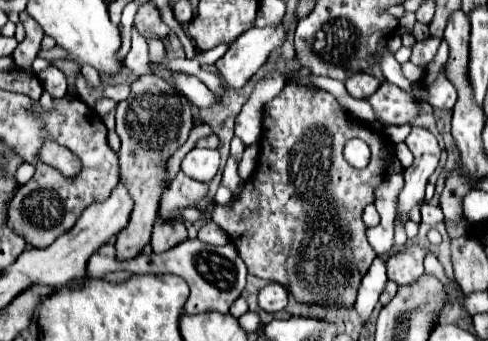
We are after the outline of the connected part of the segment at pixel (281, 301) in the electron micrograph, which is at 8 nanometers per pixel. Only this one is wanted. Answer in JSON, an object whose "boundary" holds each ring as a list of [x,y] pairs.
{"boundary":[[[267,283],[261,291],[259,291],[259,307],[267,313],[277,313],[281,309],[285,309],[287,305],[287,289],[279,283]]]}

